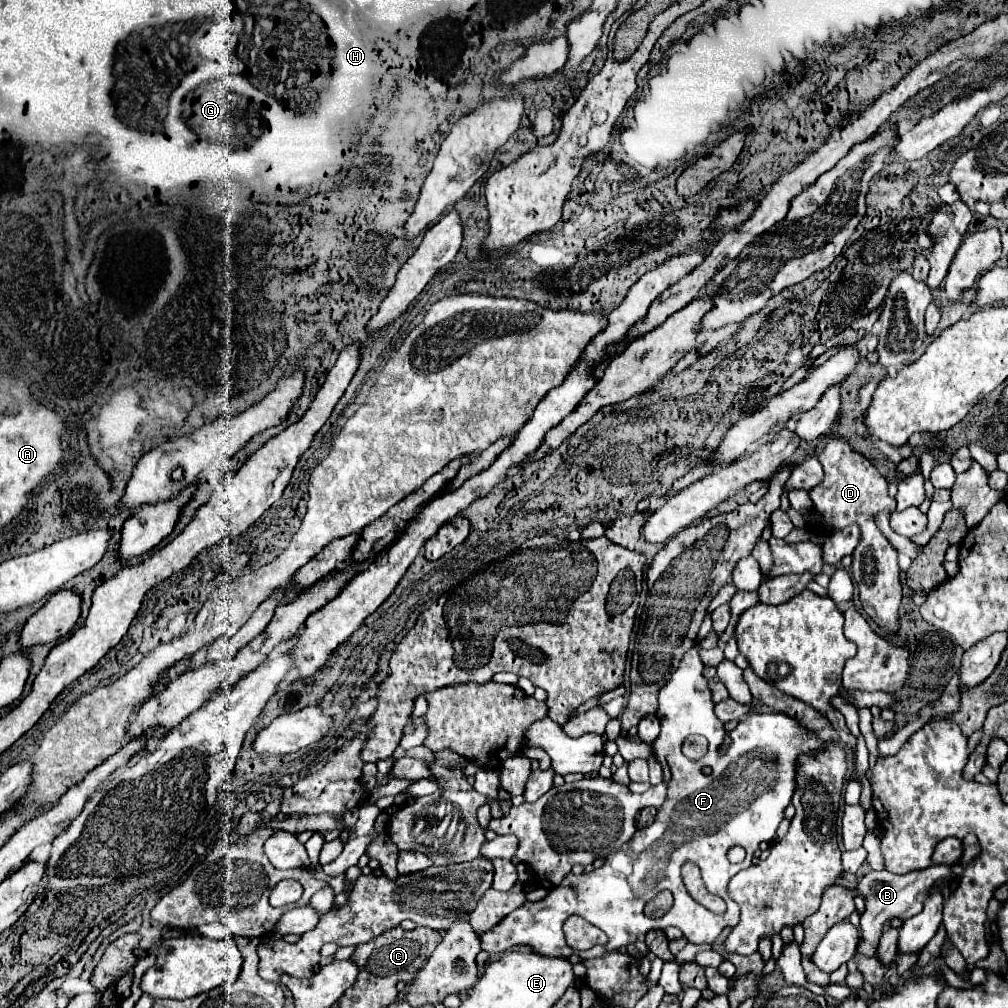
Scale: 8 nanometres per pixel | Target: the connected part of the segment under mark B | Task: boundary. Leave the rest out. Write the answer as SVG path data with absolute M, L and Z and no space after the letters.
M932 865L928 869L912 871L906 875L894 875L890 871L870 871L862 879L858 879L858 891L866 895L866 911L860 919L864 939L860 941L858 949L860 951L876 951L884 923L890 921L892 917L900 917L904 921L904 919L910 919L912 915L920 913L922 903L926 901L930 891L934 887L944 889L948 885L950 877L952 877L952 869L948 865Z

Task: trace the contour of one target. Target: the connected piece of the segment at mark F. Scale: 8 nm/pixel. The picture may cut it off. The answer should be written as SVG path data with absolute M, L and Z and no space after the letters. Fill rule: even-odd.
M692 647L680 661L678 669L672 673L670 681L660 689L658 693L658 717L662 723L660 737L652 743L654 757L662 765L664 771L664 783L668 785L668 797L662 805L662 809L656 815L656 825L652 829L640 829L634 833L634 837L622 845L616 853L612 853L606 863L600 869L594 869L590 873L574 875L568 873L564 881L558 887L552 887L548 895L538 901L538 903L524 903L516 911L512 911L508 917L504 917L492 931L482 933L482 949L486 953L502 953L514 945L528 945L536 953L546 955L546 957L568 957L576 955L580 959L592 959L592 957L602 957L604 953L616 951L620 947L626 947L628 943L634 943L638 935L648 933L650 929L666 929L666 927L678 927L682 929L684 937L692 943L714 943L714 939L722 933L726 927L734 927L740 921L740 907L728 897L728 881L742 869L748 869L752 865L754 851L762 841L772 841L776 837L776 829L780 821L784 819L784 809L790 805L790 799L796 789L796 769L798 769L798 759L800 755L812 755L818 751L824 751L830 741L822 741L816 733L808 731L802 727L796 719L772 711L772 713L752 713L750 719L742 719L738 727L730 733L730 745L726 751L720 751L724 745L724 723L714 715L714 703L712 695L708 689L708 681L702 675L702 661L698 657L696 647ZM688 735L706 735L708 739L708 753L700 761L690 761L688 757L682 755L682 743L686 741ZM702 767L712 767L712 775L704 775ZM740 845L746 849L746 859L742 863L730 863L728 861L728 849ZM686 861L694 861L700 871L704 885L710 893L720 895L728 909L722 915L716 915L696 903L680 877L680 867ZM668 889L674 895L674 905L670 907L668 913L664 913L660 919L650 919L644 915L644 905L654 899L660 891ZM570 915L584 917L588 923L596 925L608 935L608 945L596 945L588 951L574 951L566 945L562 925Z

